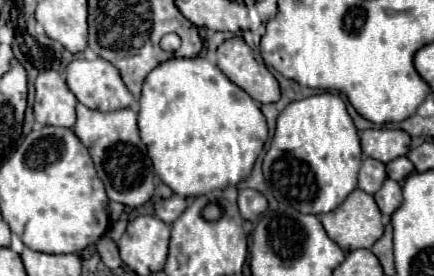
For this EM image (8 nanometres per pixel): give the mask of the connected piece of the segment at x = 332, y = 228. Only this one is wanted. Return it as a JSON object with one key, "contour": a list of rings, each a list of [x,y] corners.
{"contour":[[[355,189],[335,211],[319,217],[327,235],[343,249],[369,249],[381,235],[381,211],[375,199]]]}

